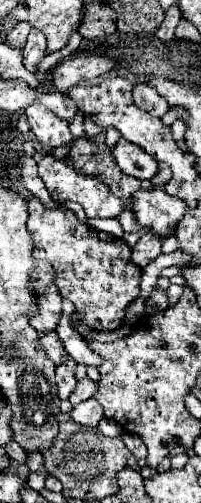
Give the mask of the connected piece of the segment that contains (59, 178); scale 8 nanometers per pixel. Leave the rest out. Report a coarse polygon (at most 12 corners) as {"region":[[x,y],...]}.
{"region":[[33,154],[51,198],[79,202],[87,218],[125,210],[109,186],[65,160]]}

